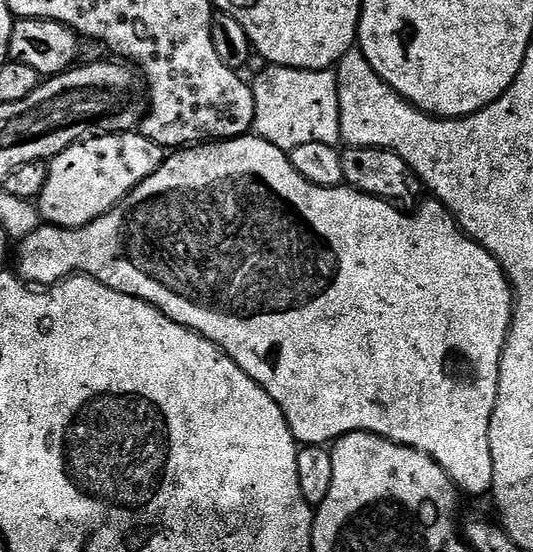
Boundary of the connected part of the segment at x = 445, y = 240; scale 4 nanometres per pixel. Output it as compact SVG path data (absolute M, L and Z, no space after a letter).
M244 136L242 138L229 138L226 140L208 140L202 144L192 144L186 148L176 149L164 157L161 168L157 168L157 172L153 172L153 176L141 180L141 184L137 184L137 188L129 191L105 216L101 216L97 220L93 220L76 230L63 230L59 226L49 226L46 224L40 225L38 230L32 230L30 234L23 237L18 246L19 267L17 267L17 273L28 284L34 284L39 288L46 288L55 285L56 282L62 282L64 278L70 278L75 275L95 278L101 284L113 288L113 292L121 292L125 296L133 296L134 298L145 300L150 306L160 310L169 320L173 320L177 324L181 324L185 328L197 332L202 338L208 338L210 342L214 342L219 349L225 351L235 361L237 368L241 368L241 372L248 374L258 386L265 388L265 392L269 392L269 396L273 396L277 408L281 408L281 412L293 432L296 443L303 446L327 446L334 443L335 439L342 436L342 434L367 430L371 434L379 434L382 438L388 438L391 442L408 446L417 452L425 452L425 456L437 460L437 464L441 464L443 471L449 475L452 482L455 483L456 487L464 495L490 495L492 493L493 452L489 452L489 424L491 423L491 417L495 411L497 396L499 395L499 361L503 358L503 345L506 344L507 334L511 330L511 315L515 313L513 291L511 281L505 276L505 272L501 268L499 261L488 250L481 248L481 244L477 244L472 238L468 238L460 230L459 223L456 222L455 217L440 202L423 200L420 201L414 212L404 212L398 206L393 206L391 203L380 198L362 194L360 190L353 190L346 184L341 186L318 186L309 180L305 180L305 176L301 176L301 172L297 172L297 168L293 168L288 151L269 144L261 137Z

